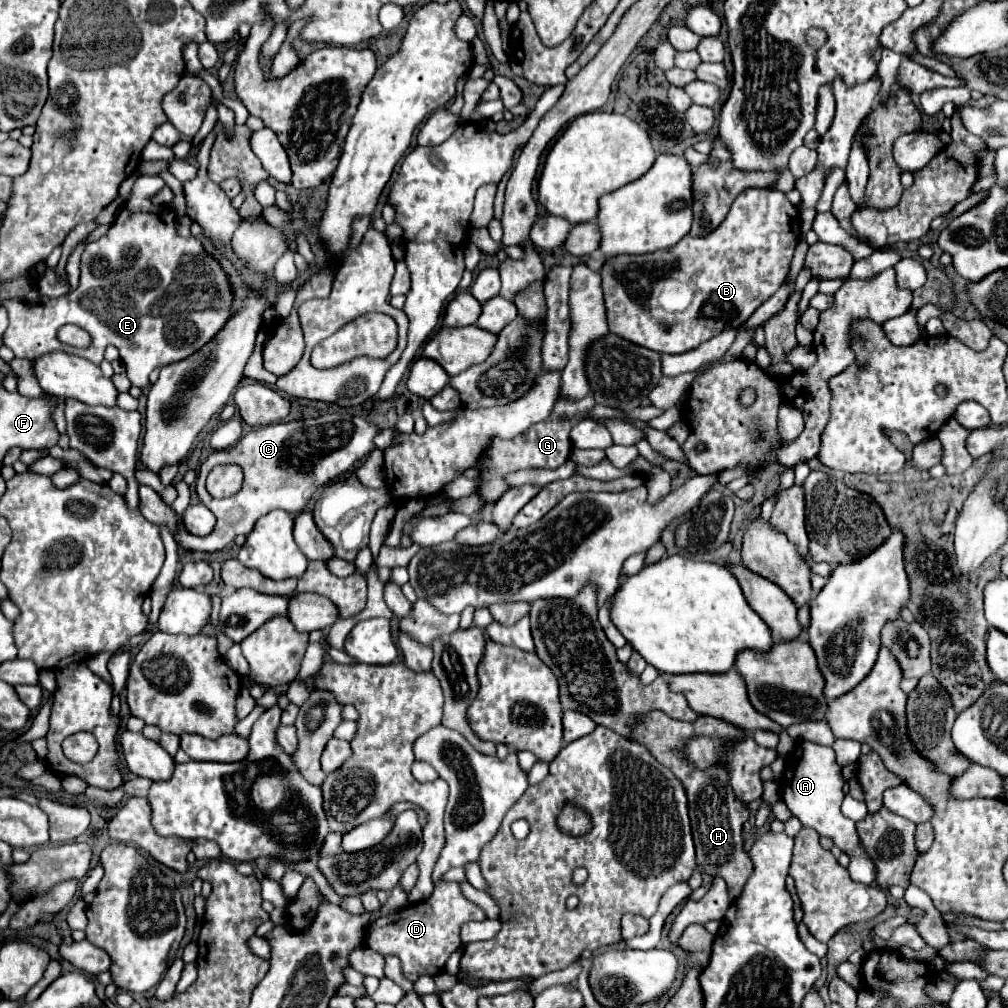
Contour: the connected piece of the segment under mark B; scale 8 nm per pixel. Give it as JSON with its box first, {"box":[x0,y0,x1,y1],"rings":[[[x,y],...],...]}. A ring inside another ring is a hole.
{"box":[599,188,799,354],"rings":[[[747,188],[735,198],[723,224],[707,236],[685,236],[679,244],[675,244],[675,248],[651,254],[619,254],[607,258],[599,274],[603,282],[609,330],[649,350],[661,354],[681,354],[697,348],[723,330],[741,326],[783,284],[799,234],[799,212],[783,192]]]}

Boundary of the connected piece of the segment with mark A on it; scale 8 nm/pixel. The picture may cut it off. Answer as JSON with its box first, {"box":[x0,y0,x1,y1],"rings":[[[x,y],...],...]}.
{"box":[779,742,875,884],"rings":[[[799,742],[795,746],[791,758],[785,760],[785,768],[787,768],[785,770],[787,774],[783,774],[779,786],[783,792],[783,800],[785,800],[787,808],[791,810],[791,814],[797,816],[803,826],[813,828],[821,836],[829,836],[835,840],[835,844],[850,858],[847,869],[855,882],[873,884],[875,866],[869,860],[869,856],[865,854],[865,850],[861,850],[861,842],[859,842],[859,836],[855,832],[855,822],[845,818],[839,810],[843,796],[845,796],[843,794],[845,778],[841,774],[841,766],[835,760],[833,748],[819,746],[813,742]]]}

